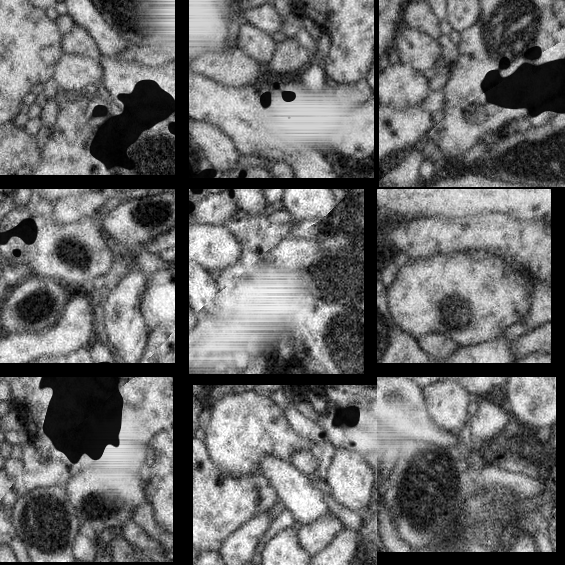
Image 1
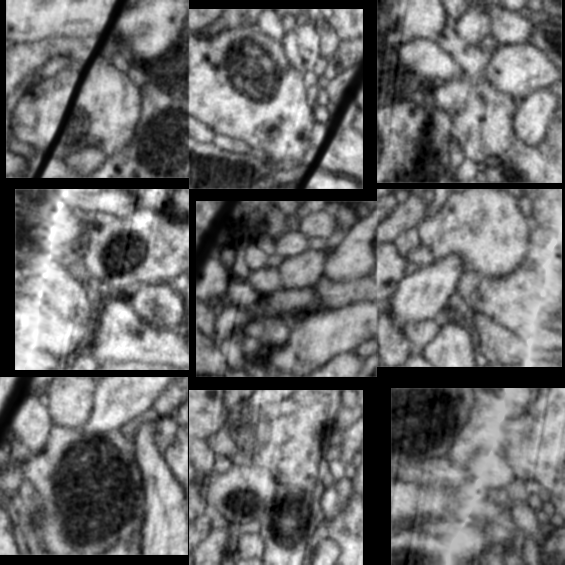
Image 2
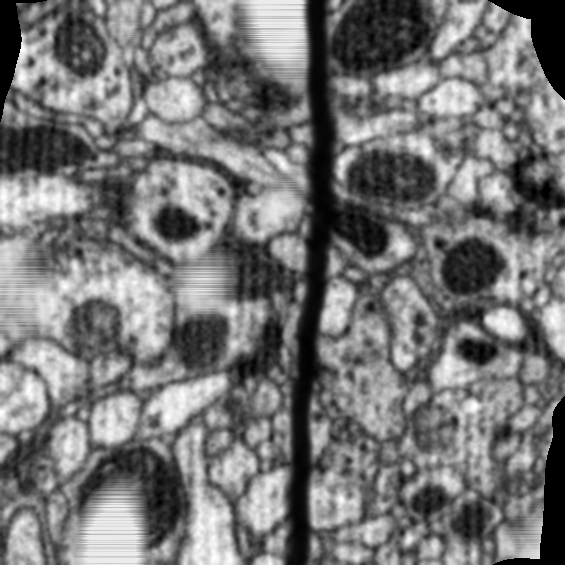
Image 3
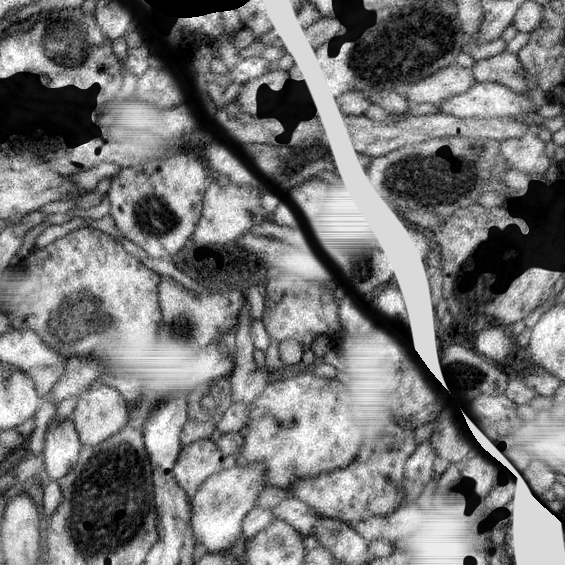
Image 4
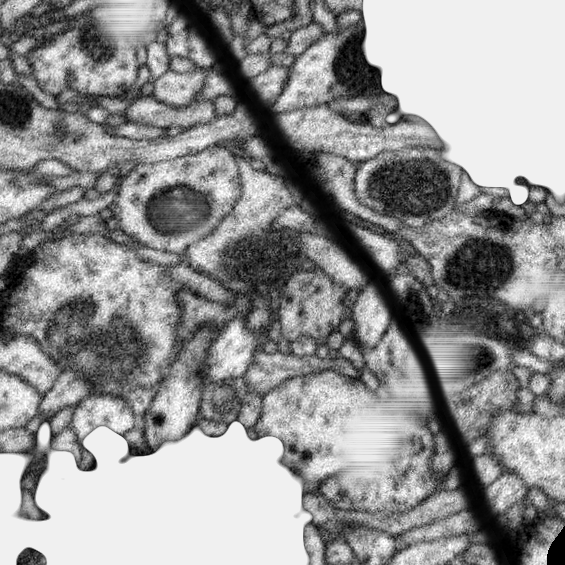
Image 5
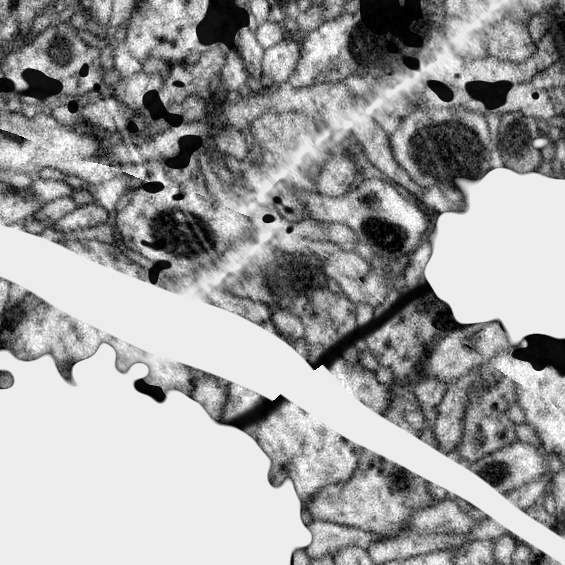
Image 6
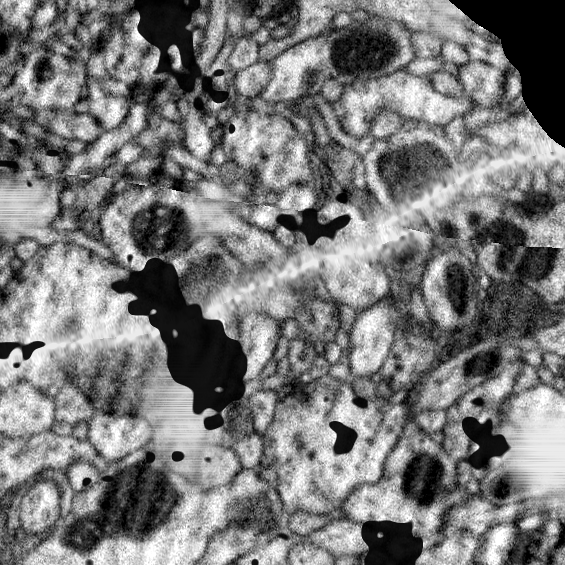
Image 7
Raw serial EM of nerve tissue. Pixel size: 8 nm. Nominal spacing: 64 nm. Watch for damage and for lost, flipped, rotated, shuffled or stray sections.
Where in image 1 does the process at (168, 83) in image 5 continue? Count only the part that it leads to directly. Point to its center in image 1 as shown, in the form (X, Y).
(399, 87)

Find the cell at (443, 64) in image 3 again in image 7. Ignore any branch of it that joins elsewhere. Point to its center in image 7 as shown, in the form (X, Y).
(482, 85)

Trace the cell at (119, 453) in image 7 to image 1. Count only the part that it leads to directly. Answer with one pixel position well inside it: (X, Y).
(447, 403)

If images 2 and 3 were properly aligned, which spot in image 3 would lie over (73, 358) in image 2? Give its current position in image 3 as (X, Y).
(420, 378)

